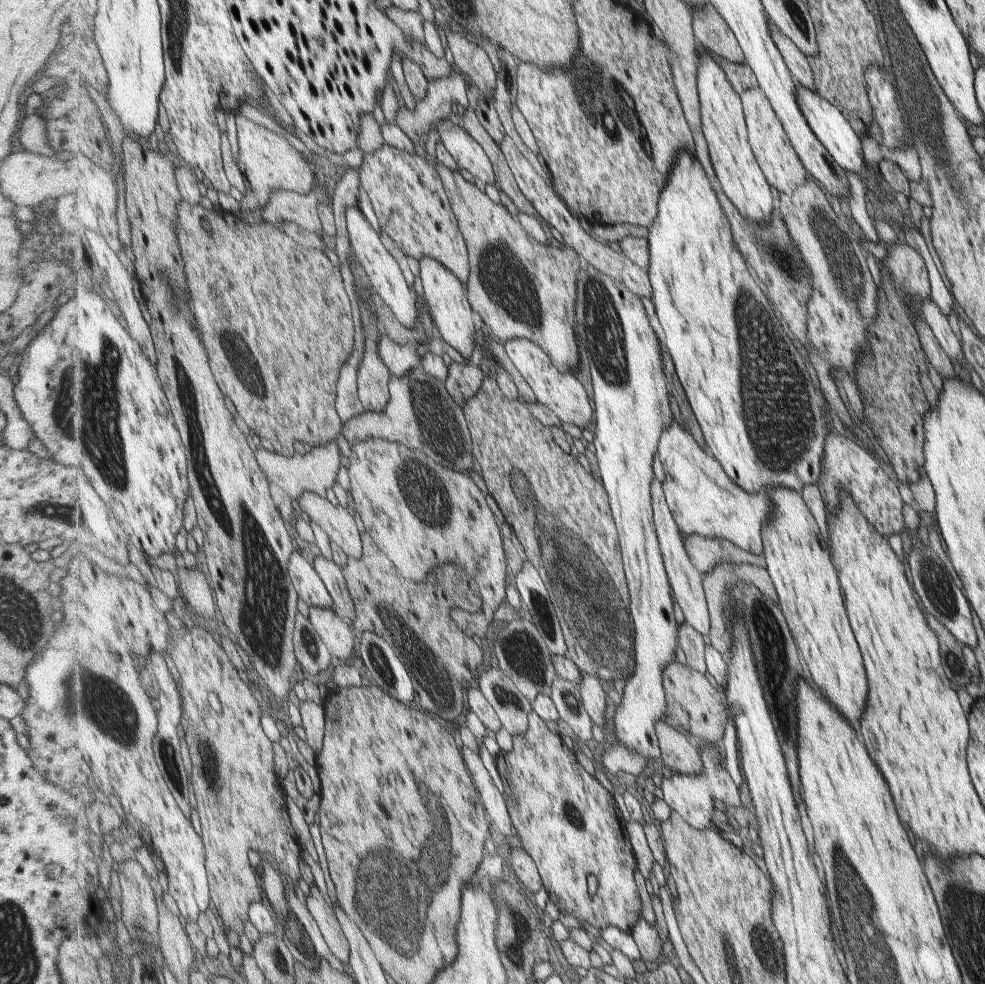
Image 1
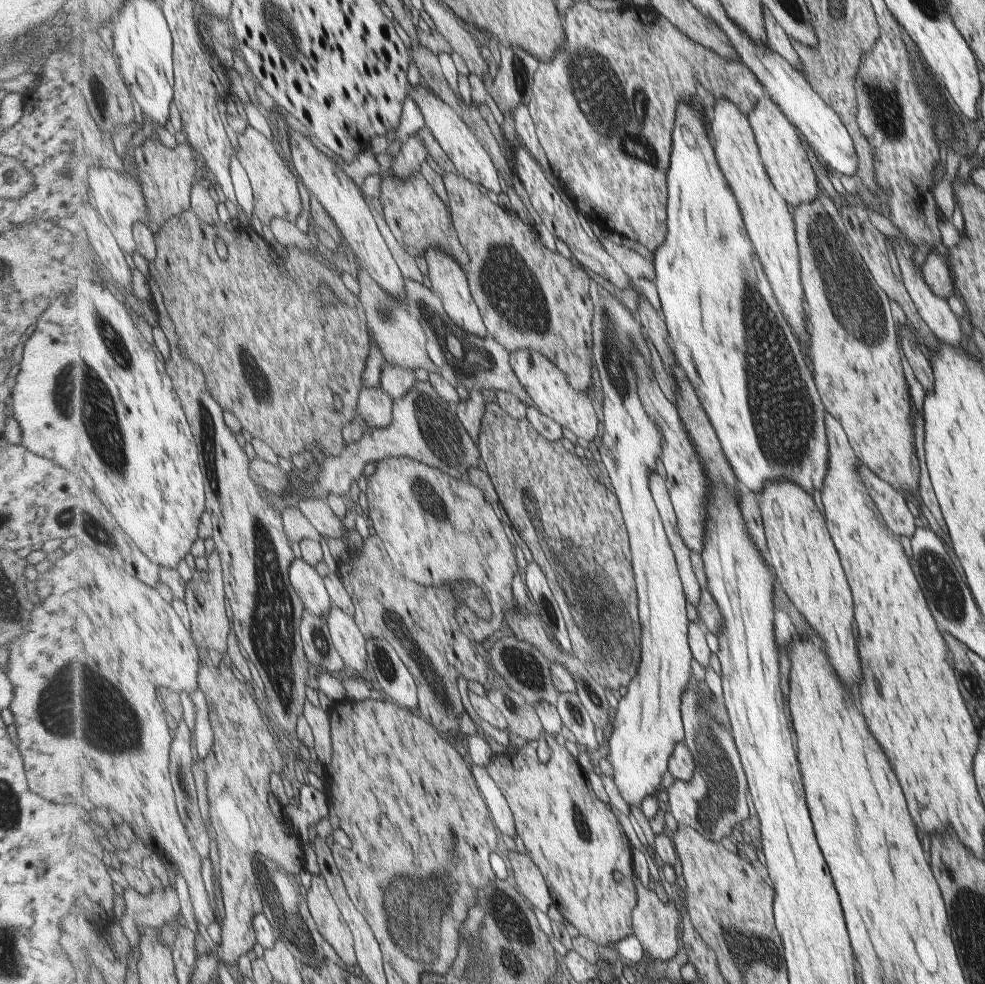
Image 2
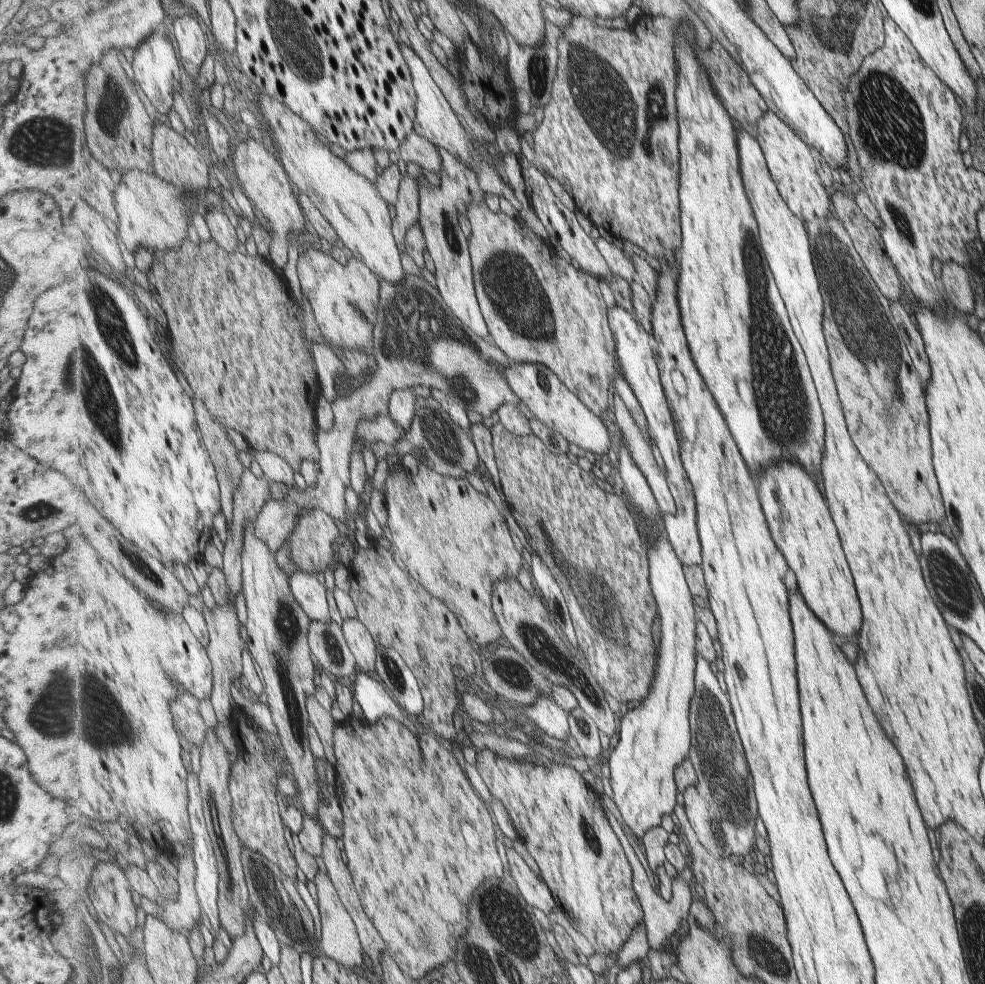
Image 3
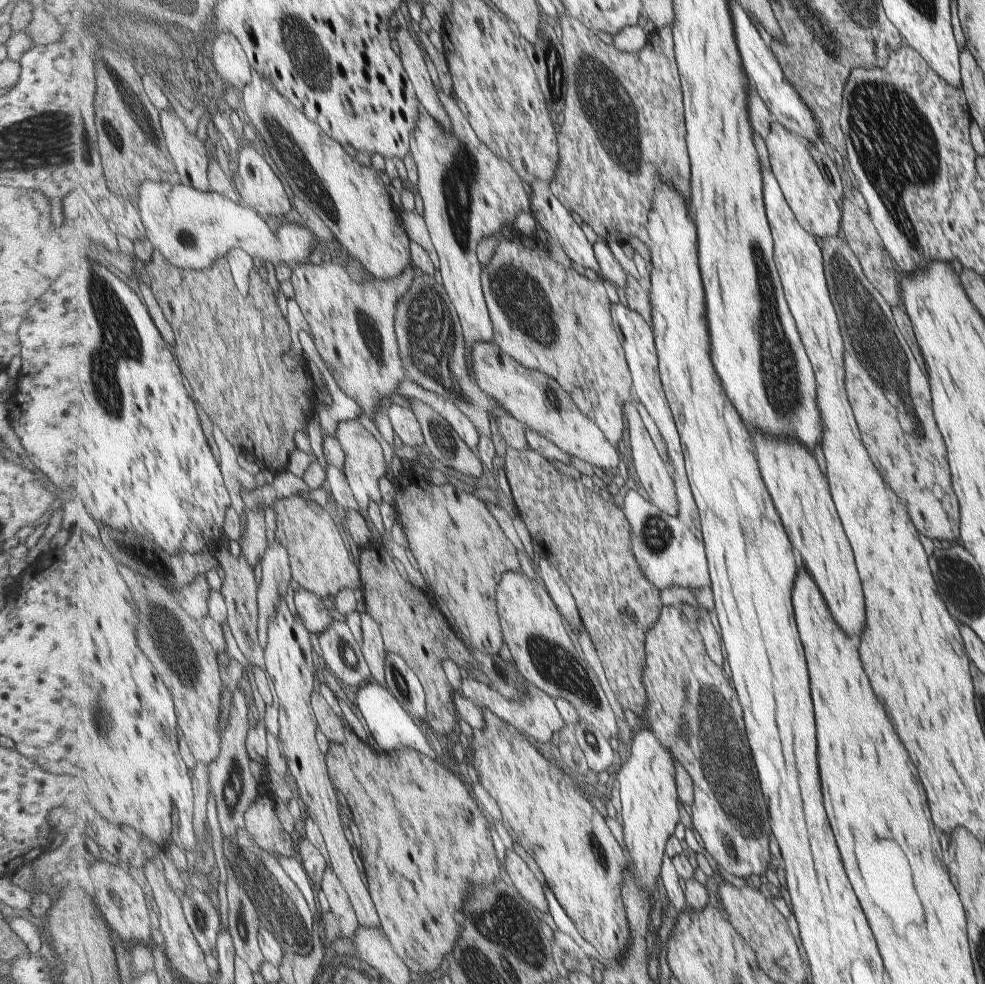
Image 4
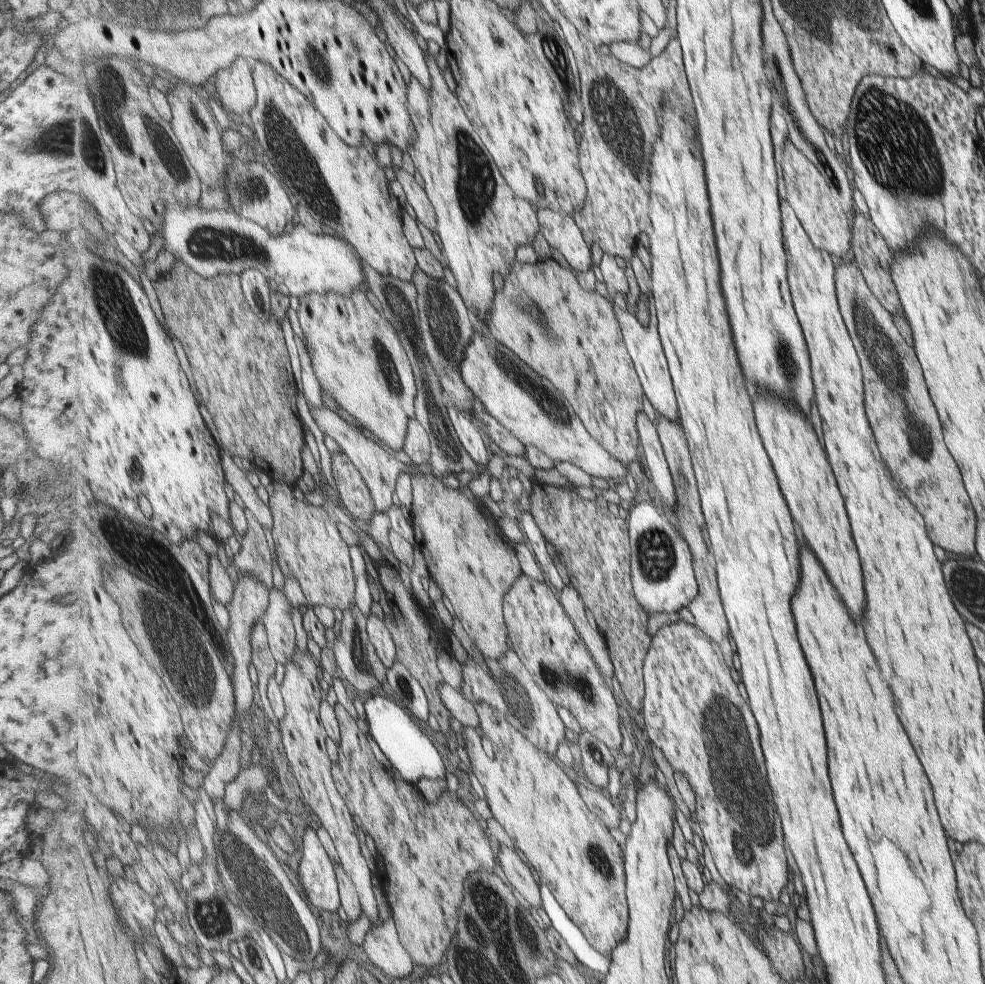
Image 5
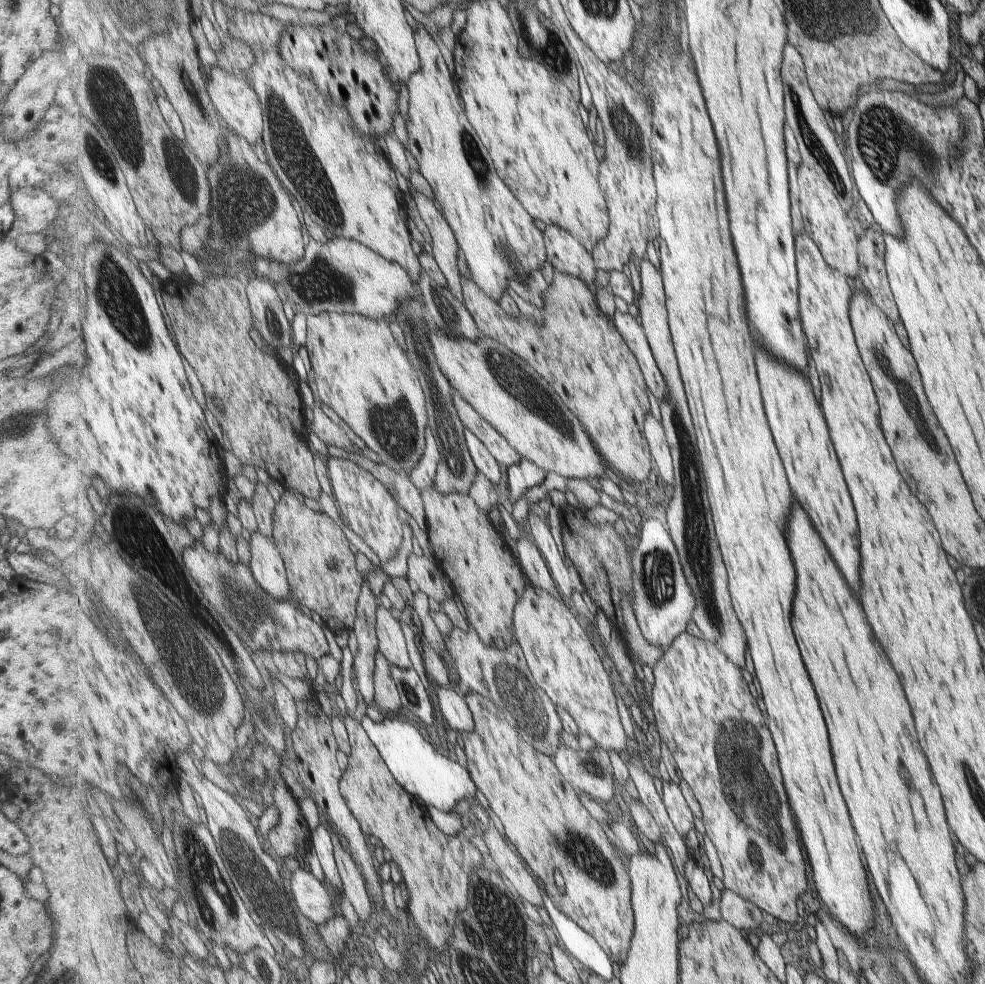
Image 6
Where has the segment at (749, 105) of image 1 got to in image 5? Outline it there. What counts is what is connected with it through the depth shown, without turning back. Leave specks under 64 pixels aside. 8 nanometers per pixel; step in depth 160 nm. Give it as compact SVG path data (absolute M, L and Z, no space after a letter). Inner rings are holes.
M786 140L782 149L781 169L783 170L783 182L787 194L787 204L794 211L805 235L817 251L827 252L837 260L845 260L845 255L850 249L852 230L849 230L845 212L841 210L839 202L833 192L829 192L829 186L825 178L819 174L819 170L799 150Z

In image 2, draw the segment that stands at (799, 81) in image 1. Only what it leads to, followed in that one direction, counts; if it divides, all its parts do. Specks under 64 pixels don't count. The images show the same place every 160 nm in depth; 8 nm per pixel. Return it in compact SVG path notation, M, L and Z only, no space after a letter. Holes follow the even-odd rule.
M762 6L762 17L766 34L765 45L800 72L800 60L791 46L791 38L783 32L766 6Z

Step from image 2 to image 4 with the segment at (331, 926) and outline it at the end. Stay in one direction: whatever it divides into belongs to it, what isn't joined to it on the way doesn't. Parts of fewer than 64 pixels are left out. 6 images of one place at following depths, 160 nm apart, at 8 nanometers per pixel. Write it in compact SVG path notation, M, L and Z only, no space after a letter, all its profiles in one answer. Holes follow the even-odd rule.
M327 868L325 871L322 890L329 901L332 914L337 918L343 937L353 938L357 928L362 924L359 922L347 889L332 868Z

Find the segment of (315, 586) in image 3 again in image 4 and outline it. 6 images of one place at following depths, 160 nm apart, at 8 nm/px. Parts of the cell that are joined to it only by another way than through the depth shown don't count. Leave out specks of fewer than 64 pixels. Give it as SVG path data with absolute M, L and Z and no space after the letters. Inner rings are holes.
M295 587L294 598L299 618L310 633L319 636L331 626L333 620L329 616L331 611L325 608L320 596L303 588Z

